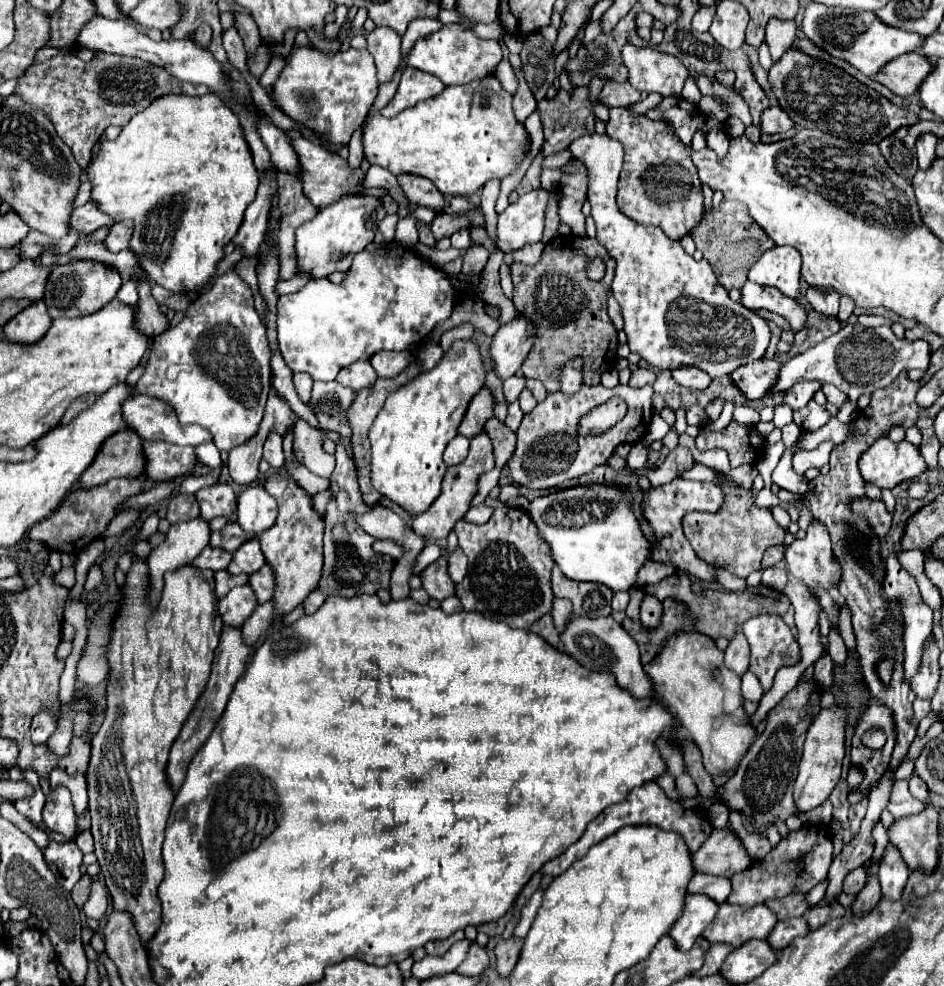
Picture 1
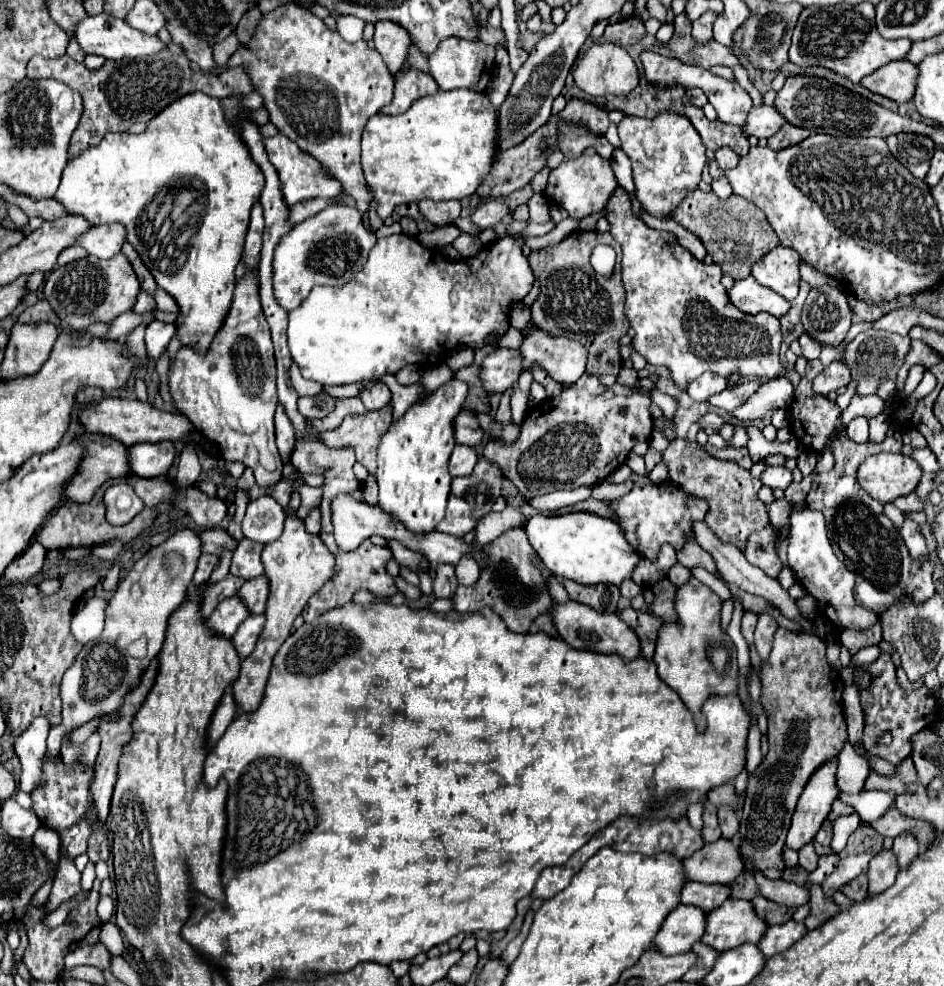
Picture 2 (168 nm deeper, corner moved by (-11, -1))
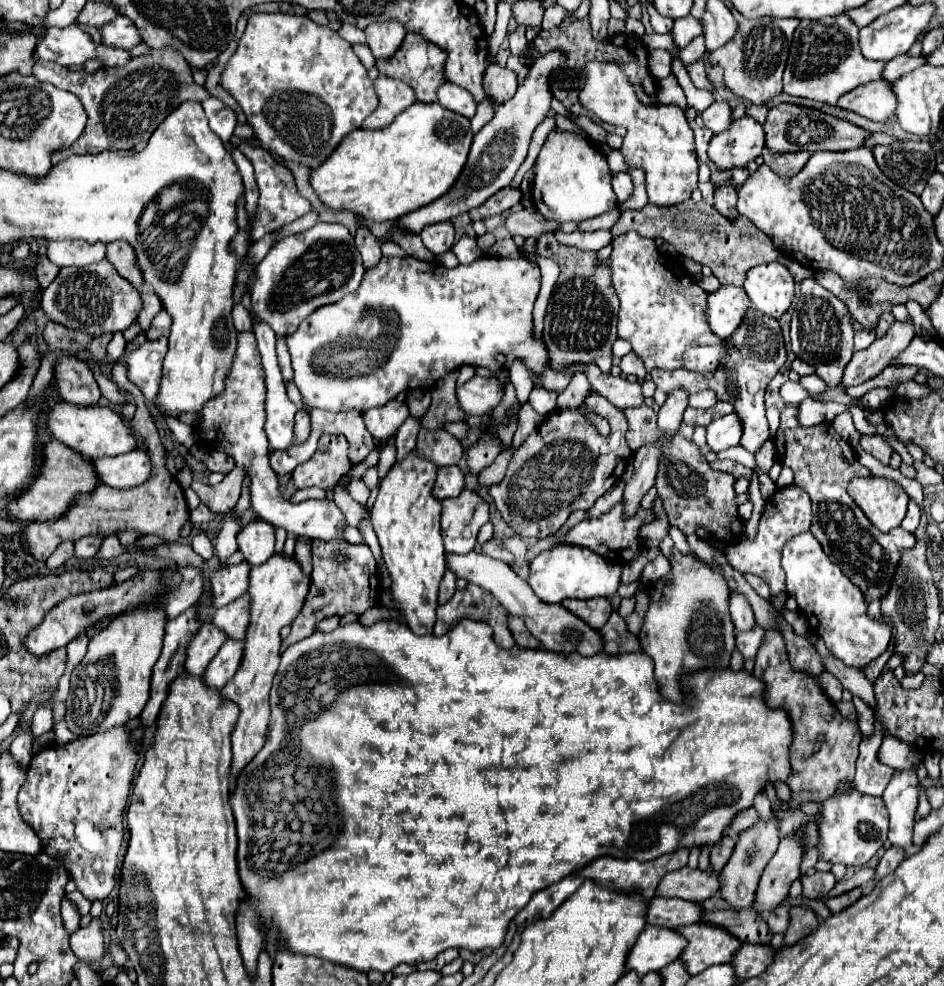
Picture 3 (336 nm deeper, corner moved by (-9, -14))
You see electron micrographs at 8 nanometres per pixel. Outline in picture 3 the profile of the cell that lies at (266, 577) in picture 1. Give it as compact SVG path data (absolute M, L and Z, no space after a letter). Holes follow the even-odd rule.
M246 595L234 599L226 607L218 609L212 617L212 623L226 633L228 639L244 639L246 637L246 623L250 617L250 603Z

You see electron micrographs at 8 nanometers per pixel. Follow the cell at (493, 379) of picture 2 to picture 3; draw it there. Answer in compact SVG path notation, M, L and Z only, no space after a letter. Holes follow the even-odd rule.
M474 375L470 381L466 381L462 387L456 389L456 399L458 407L466 413L466 417L470 415L482 417L494 411L494 407L502 399L502 393L504 393L502 385L496 379Z

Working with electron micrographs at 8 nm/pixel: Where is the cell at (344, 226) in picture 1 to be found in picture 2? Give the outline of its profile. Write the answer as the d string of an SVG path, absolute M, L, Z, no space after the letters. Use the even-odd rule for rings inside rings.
M328 206L320 214L308 218L306 222L300 222L294 226L292 232L288 232L274 254L274 294L280 306L286 310L296 308L314 286L340 286L342 282L348 282L356 272L364 268L364 262L368 258L370 248L378 242L376 234L364 226L362 214L356 206Z

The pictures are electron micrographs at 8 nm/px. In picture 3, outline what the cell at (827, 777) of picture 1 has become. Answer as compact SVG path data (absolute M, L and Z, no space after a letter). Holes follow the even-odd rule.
M798 831L780 841L776 855L766 865L752 907L758 913L772 913L788 895L790 885L800 877L800 861L804 855L802 837Z

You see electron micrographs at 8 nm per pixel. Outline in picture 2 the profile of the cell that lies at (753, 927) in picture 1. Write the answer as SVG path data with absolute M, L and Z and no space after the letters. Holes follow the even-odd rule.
M730 898L716 910L708 912L702 942L724 952L744 942L760 942L768 924L754 912L752 902Z

